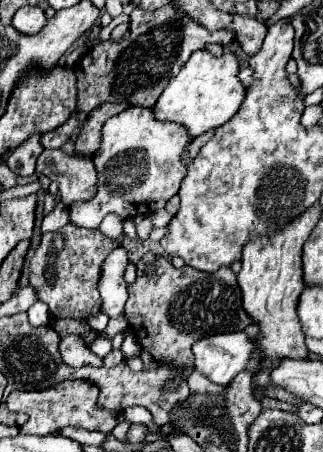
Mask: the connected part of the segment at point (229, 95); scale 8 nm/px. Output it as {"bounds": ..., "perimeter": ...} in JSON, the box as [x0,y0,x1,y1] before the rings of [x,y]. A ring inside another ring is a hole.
{"bounds":[152,50,244,138],"perimeter":[[[208,50],[194,52],[160,94],[158,102],[152,108],[154,118],[158,122],[182,124],[188,130],[190,138],[198,138],[200,134],[222,126],[244,102],[244,86],[238,80],[238,70],[238,60],[230,52],[224,52],[220,58],[212,56]]]}

